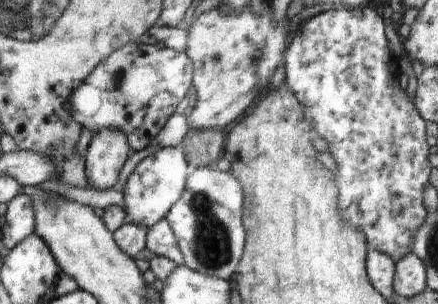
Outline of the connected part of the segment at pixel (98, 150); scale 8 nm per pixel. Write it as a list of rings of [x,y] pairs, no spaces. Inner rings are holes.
[[[122,131],[95,133],[85,151],[85,173],[92,190],[108,190],[117,185],[120,171],[132,155]]]

